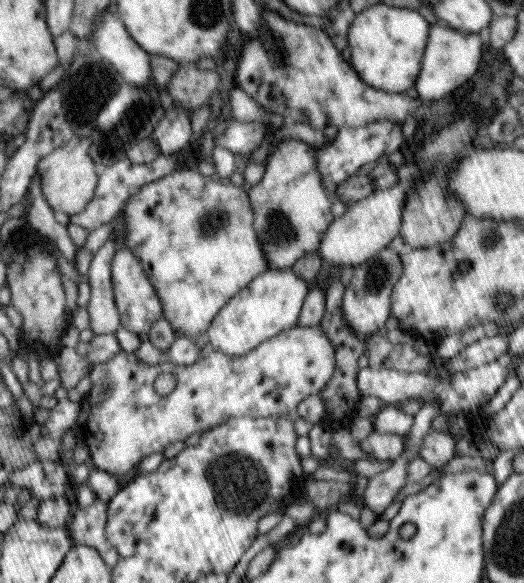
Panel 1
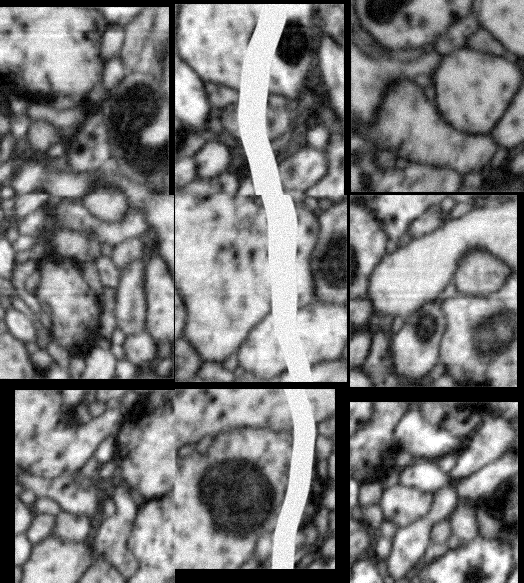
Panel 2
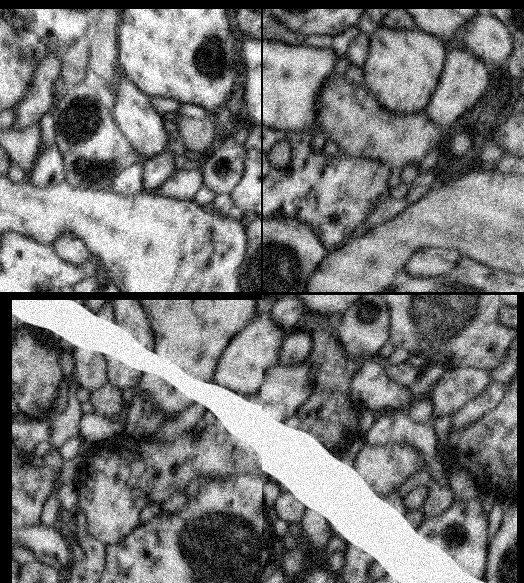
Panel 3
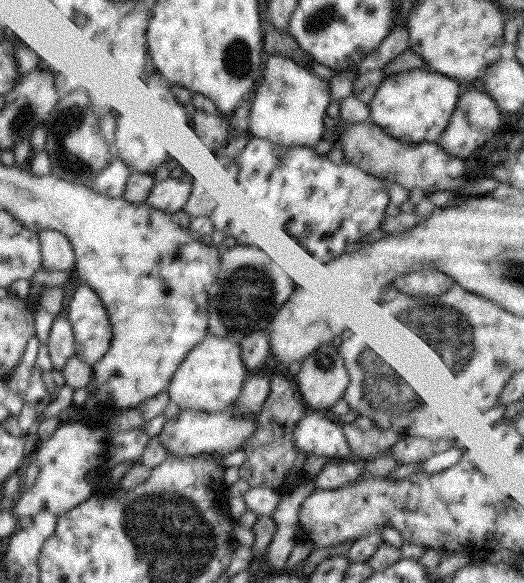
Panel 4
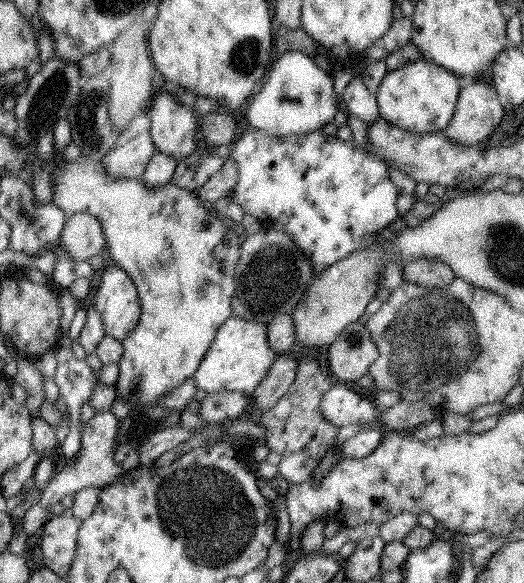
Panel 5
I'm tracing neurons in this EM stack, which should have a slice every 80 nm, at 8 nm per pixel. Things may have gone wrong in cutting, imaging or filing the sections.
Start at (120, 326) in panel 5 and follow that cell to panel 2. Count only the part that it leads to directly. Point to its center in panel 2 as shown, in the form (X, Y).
(167, 314)

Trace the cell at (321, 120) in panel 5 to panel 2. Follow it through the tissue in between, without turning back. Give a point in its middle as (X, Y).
(360, 83)

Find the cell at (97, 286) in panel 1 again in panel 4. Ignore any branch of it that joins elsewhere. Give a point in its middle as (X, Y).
(61, 340)

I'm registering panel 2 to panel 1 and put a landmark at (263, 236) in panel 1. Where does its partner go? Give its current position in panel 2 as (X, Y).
(327, 260)

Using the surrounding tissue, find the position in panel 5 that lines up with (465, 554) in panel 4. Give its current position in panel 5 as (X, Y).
(497, 527)

